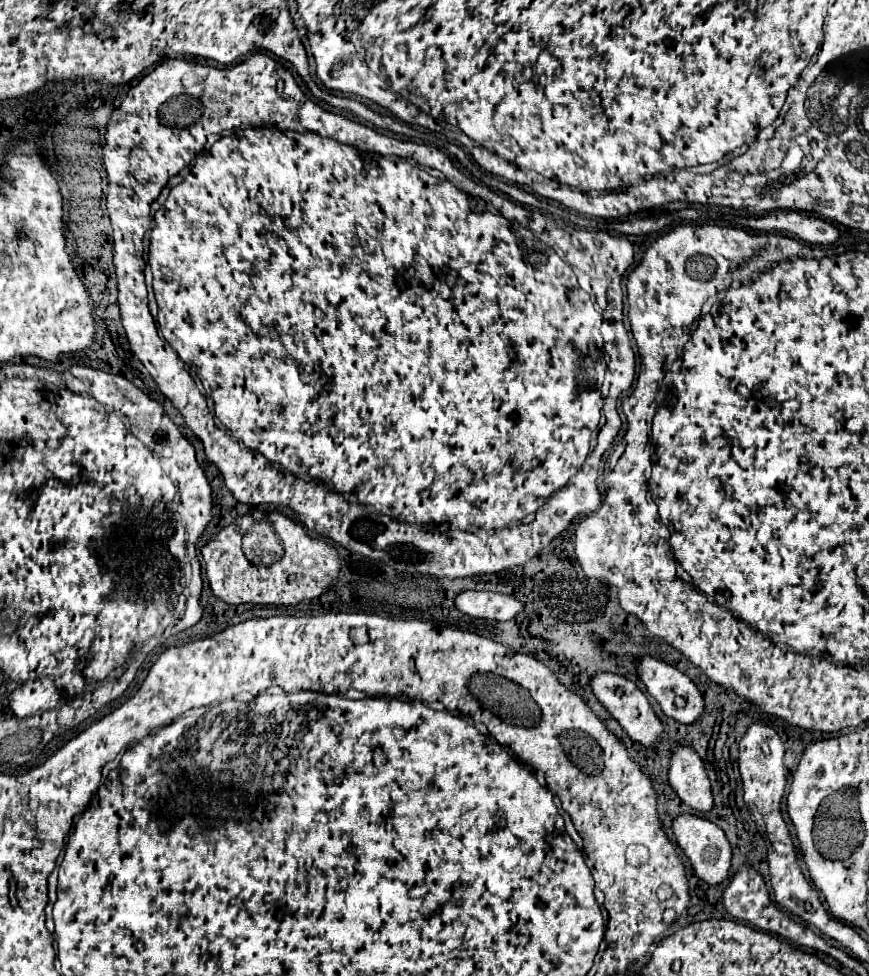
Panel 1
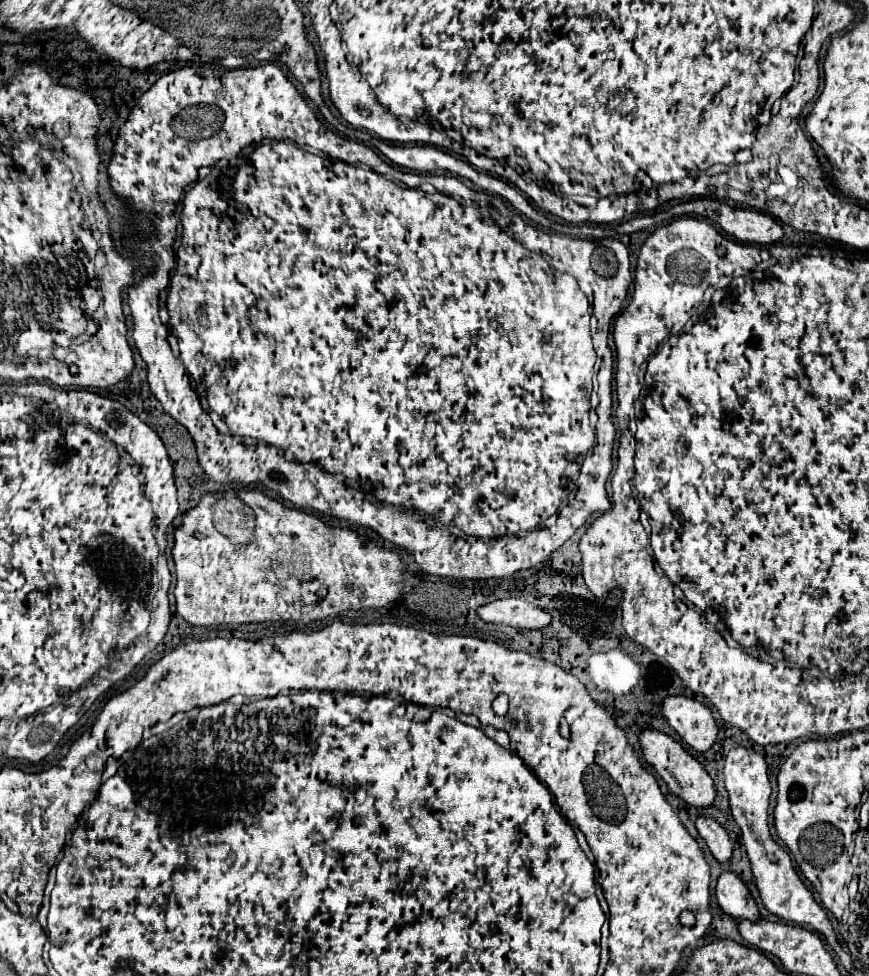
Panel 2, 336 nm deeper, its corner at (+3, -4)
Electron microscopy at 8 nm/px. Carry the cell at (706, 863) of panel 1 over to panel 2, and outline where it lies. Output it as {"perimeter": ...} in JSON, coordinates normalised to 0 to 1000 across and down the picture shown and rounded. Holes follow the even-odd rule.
{"perimeter":[[[834,893],[827,898],[823,918],[834,936],[850,941],[850,943],[864,943],[864,945],[876,943],[869,922],[864,920],[853,900],[846,898],[843,893]]]}

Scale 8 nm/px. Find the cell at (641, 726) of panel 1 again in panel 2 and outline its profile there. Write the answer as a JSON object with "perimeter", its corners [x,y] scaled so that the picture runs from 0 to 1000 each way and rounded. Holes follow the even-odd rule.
{"perimeter":[[[740,748],[735,758],[738,758],[742,779],[768,801],[768,805],[774,814],[779,814],[784,820],[788,820],[793,826],[800,826],[800,828],[814,828],[814,826],[820,824],[823,803],[820,803],[818,795],[811,791],[811,787],[795,773],[791,773],[786,768],[786,764],[781,760],[777,760],[772,754],[756,750],[756,748]]]}

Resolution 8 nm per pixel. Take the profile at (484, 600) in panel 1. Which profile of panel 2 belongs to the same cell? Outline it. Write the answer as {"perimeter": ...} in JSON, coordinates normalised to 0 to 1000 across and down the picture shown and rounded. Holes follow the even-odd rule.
{"perimeter":[[[583,613],[583,615],[570,615],[565,619],[558,619],[549,625],[554,635],[567,637],[567,639],[583,639],[593,643],[606,643],[606,645],[620,645],[634,639],[634,629],[616,623],[611,617],[600,613]]]}

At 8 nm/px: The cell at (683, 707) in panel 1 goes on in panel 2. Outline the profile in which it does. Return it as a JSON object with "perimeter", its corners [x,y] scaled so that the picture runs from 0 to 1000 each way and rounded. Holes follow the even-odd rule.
{"perimeter":[[[770,713],[763,719],[770,744],[802,770],[814,770],[825,758],[825,742],[818,727],[791,713]]]}

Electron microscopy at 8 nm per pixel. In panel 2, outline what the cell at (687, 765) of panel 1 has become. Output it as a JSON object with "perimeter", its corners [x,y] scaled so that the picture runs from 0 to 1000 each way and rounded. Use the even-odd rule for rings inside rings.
{"perimeter":[[[807,836],[802,838],[800,842],[802,846],[802,852],[804,857],[811,861],[811,865],[816,867],[820,879],[825,883],[839,883],[841,881],[841,873],[843,873],[843,865],[837,857],[837,852],[820,840],[820,838],[814,838],[814,836]]]}

